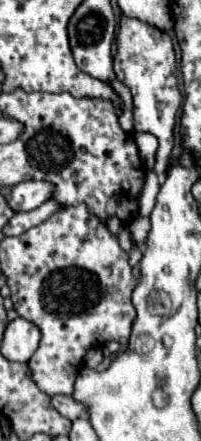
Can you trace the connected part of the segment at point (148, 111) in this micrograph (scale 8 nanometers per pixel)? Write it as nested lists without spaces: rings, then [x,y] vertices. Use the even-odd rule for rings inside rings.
[[[121,16],[116,35],[117,53],[113,58],[113,68],[117,78],[133,94],[133,128],[135,132],[149,132],[159,140],[155,154],[155,172],[165,174],[169,166],[169,156],[173,150],[173,126],[183,103],[183,95],[177,84],[177,64],[175,50],[169,34],[157,30],[138,19]]]

